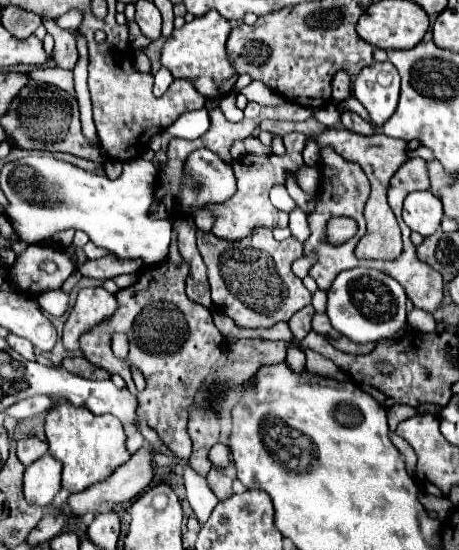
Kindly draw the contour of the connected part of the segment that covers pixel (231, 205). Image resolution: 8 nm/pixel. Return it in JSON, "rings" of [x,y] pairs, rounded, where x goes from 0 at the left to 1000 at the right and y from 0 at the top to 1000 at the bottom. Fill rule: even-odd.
{"rings":[[[649,240],[623,244],[619,247],[623,280],[614,287],[601,284],[601,280],[588,280],[588,284],[540,280],[540,284],[514,291],[505,298],[505,305],[510,305],[510,320],[514,320],[514,331],[519,331],[519,349],[510,349],[510,356],[501,356],[492,367],[484,367],[475,375],[449,375],[466,389],[462,425],[471,425],[475,433],[492,433],[492,436],[523,436],[523,433],[540,429],[558,411],[623,415],[627,411],[627,389],[614,385],[614,382],[601,382],[593,375],[584,353],[588,353],[593,338],[623,335],[623,316],[627,313],[636,313],[645,320],[649,309],[662,302],[658,273],[662,273],[671,251],[675,247],[649,244]]]}

